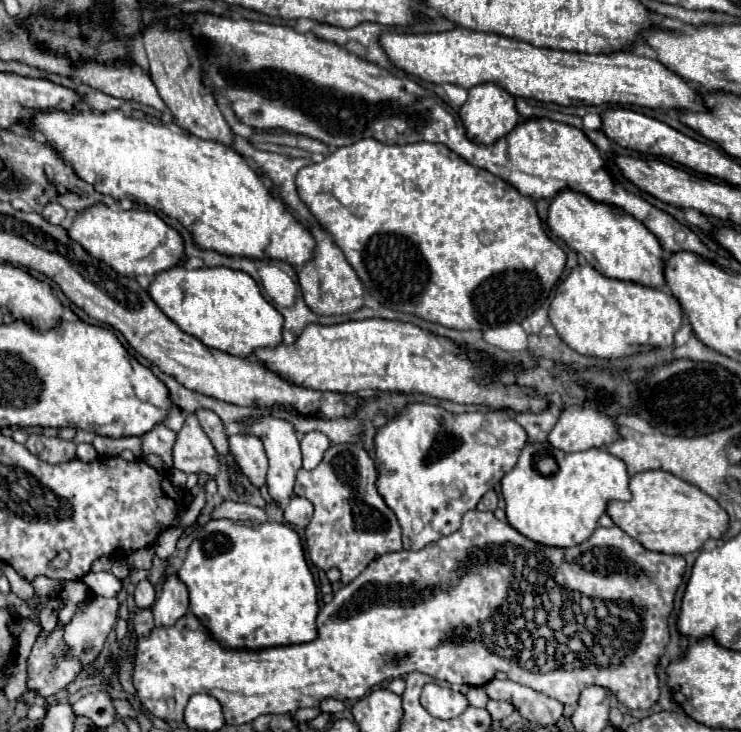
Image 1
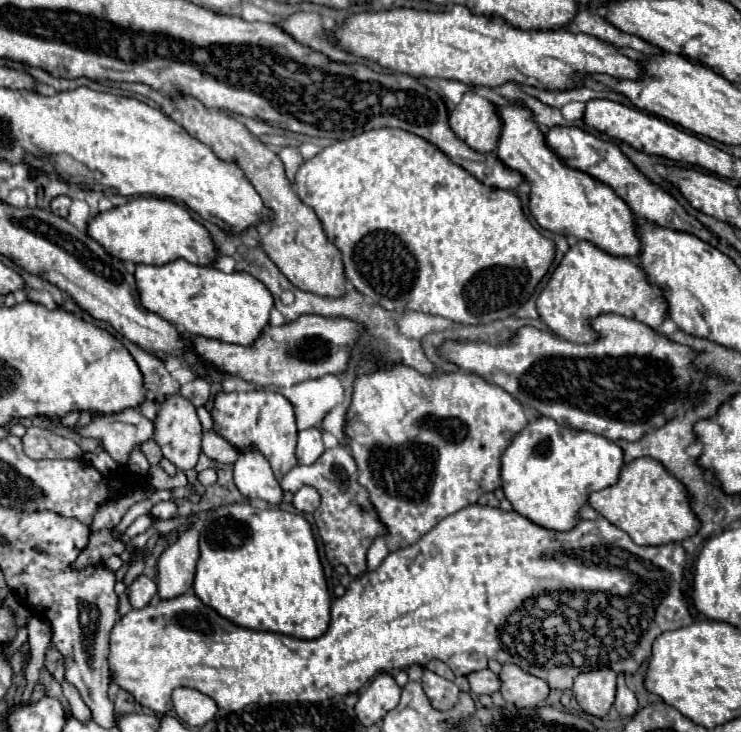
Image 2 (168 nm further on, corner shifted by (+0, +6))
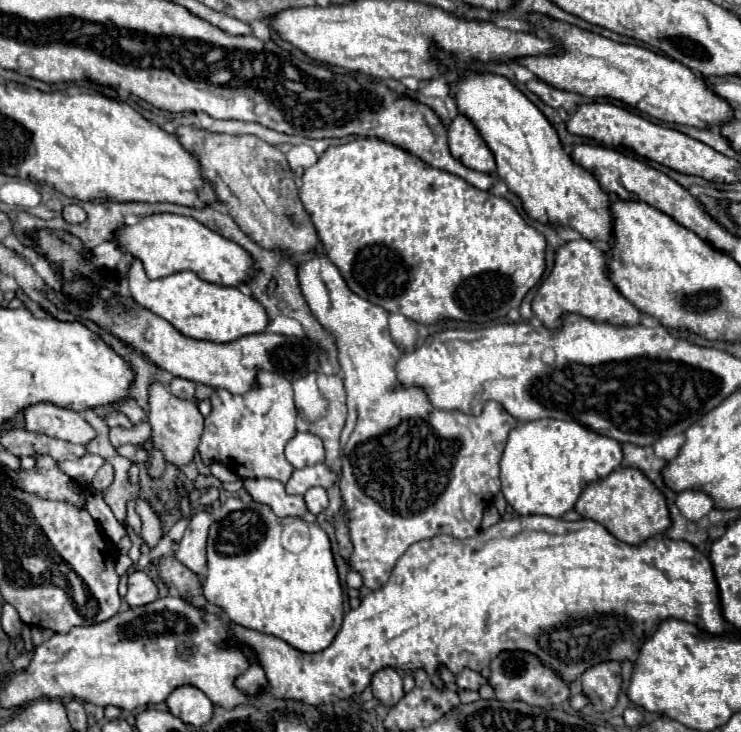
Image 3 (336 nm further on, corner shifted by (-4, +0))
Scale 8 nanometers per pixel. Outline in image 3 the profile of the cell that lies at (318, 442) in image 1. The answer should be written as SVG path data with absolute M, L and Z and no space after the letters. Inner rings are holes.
M298 432L286 444L286 460L294 468L304 468L304 466L324 462L324 446L320 444L320 438L316 434Z

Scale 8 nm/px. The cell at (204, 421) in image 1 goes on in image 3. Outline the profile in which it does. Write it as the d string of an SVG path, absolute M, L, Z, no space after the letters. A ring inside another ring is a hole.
M172 378L172 382L168 384L168 390L184 400L192 400L194 398L194 382L184 380L184 378Z

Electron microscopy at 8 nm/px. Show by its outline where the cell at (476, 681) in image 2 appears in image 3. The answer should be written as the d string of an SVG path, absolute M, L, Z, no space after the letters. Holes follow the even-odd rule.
M464 668L460 674L456 674L456 684L458 688L464 688L464 690L478 690L484 682L486 678L482 678L478 672L470 668Z

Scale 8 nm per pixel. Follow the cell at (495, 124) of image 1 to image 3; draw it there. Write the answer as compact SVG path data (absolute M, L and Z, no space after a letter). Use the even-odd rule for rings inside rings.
M458 114L448 126L448 148L452 156L456 156L456 160L460 160L464 166L488 174L496 172L496 162L492 152L480 138L474 124L462 114Z

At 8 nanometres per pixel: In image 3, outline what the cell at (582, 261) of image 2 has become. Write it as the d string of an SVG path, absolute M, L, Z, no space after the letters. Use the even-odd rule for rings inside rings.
M584 238L566 242L556 250L554 268L534 296L532 312L548 328L560 326L562 312L576 312L580 316L588 316L590 320L618 326L634 326L640 322L640 312L624 296L620 296L616 286L608 280L604 252Z

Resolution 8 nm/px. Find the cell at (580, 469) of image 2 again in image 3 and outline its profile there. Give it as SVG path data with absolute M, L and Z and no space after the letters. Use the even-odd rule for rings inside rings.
M542 418L518 424L510 434L500 458L500 482L506 502L522 516L540 514L560 518L572 510L588 482L606 478L620 468L620 444L608 436L592 432L574 420Z

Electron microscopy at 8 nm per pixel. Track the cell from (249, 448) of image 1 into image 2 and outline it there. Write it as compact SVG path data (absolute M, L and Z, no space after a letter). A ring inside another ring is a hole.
M258 450L238 452L238 460L234 462L234 484L250 500L264 500L272 506L282 502L282 488L268 460Z

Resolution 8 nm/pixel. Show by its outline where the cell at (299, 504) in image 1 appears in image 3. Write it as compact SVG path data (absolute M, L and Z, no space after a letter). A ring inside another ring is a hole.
M316 486L316 488L310 488L306 494L304 494L304 500L306 500L306 506L312 514L320 514L326 506L328 506L328 494L324 488Z

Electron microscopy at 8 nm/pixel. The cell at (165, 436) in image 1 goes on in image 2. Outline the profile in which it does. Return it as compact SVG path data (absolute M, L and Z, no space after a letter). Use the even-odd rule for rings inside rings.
M128 408L112 416L96 416L86 428L78 430L82 436L102 440L104 450L114 462L126 464L132 450L154 434L154 422L148 420L140 410Z

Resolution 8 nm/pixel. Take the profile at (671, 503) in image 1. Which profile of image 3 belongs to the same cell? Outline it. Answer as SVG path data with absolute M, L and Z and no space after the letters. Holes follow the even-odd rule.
M618 468L606 478L590 482L582 490L578 502L574 504L574 510L582 518L602 524L612 536L616 536L626 544L640 544L646 538L662 534L670 526L670 516L664 496L636 468Z

